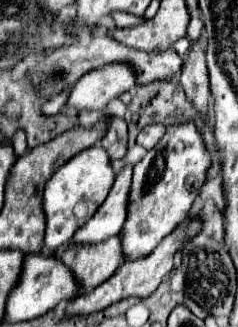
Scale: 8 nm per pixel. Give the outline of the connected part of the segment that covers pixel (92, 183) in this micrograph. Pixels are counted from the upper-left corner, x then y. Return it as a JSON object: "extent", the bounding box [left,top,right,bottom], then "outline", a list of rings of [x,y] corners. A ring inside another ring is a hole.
{"extent":[42,145,116,251],"outline":[[[92,145],[86,151],[80,151],[52,173],[48,185],[44,187],[44,203],[42,203],[46,217],[44,245],[50,251],[64,247],[74,235],[76,227],[80,227],[86,219],[90,219],[90,215],[106,199],[115,177],[116,174],[110,169],[110,155],[100,145]]]}

